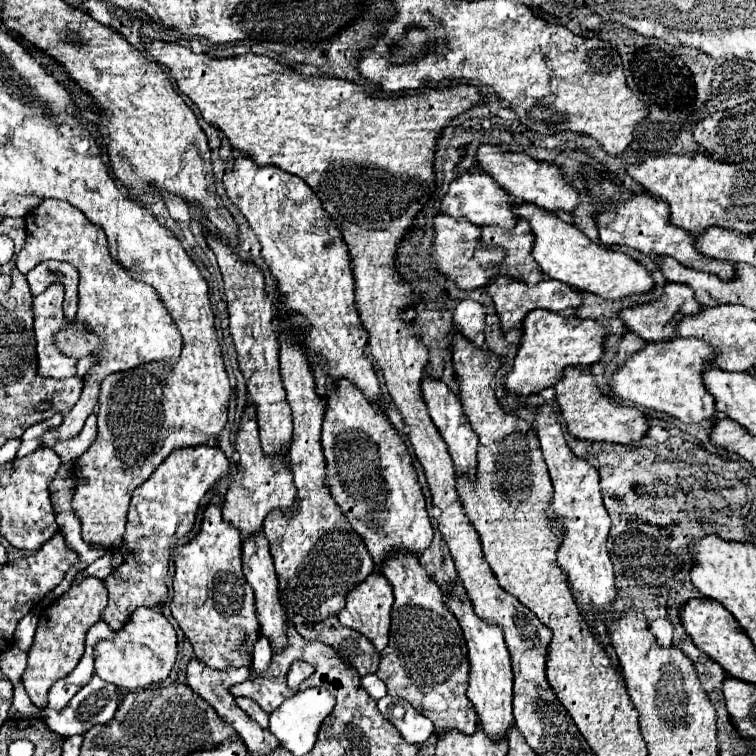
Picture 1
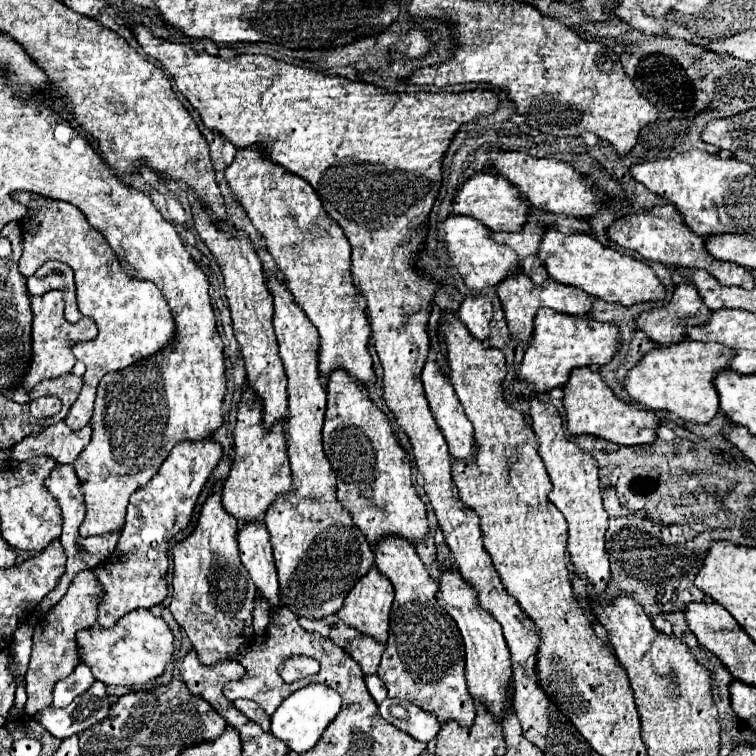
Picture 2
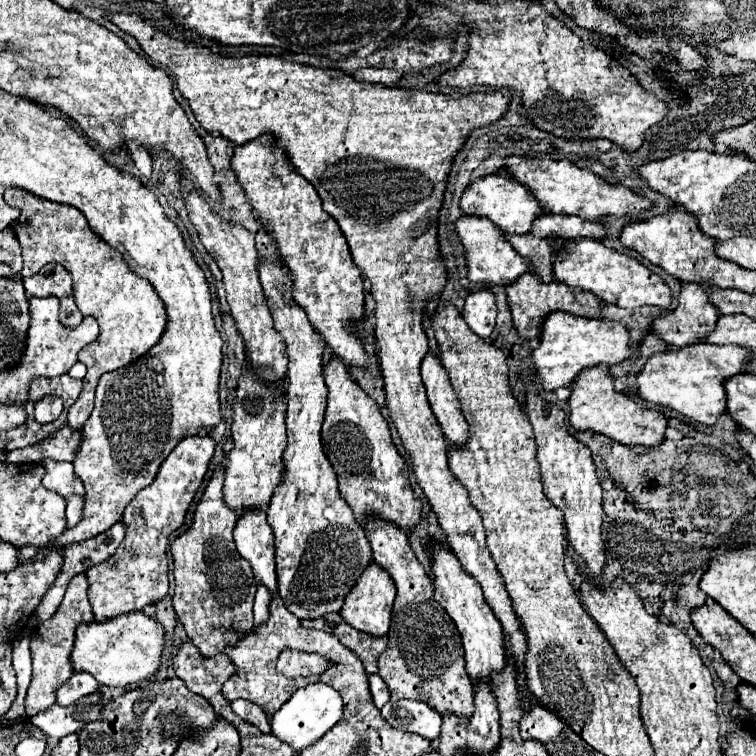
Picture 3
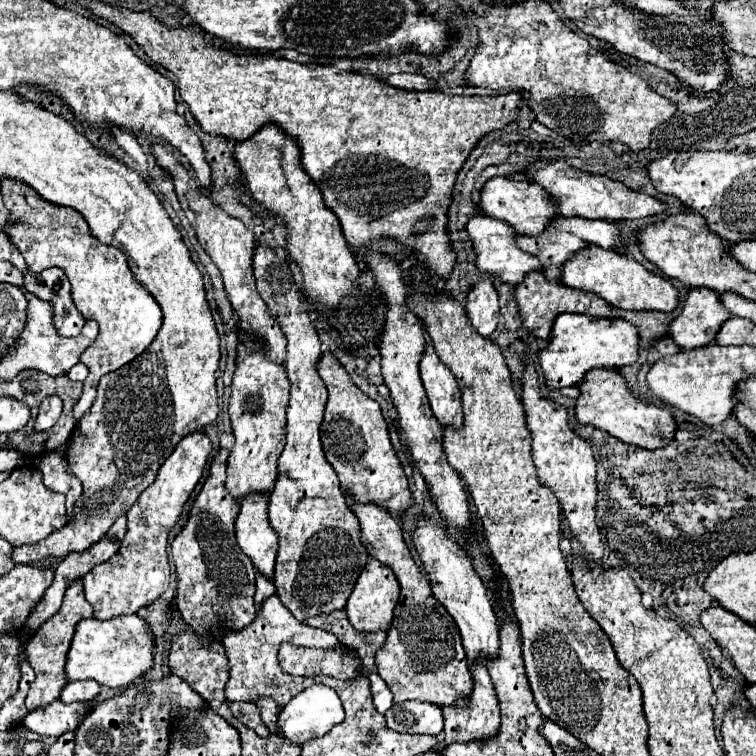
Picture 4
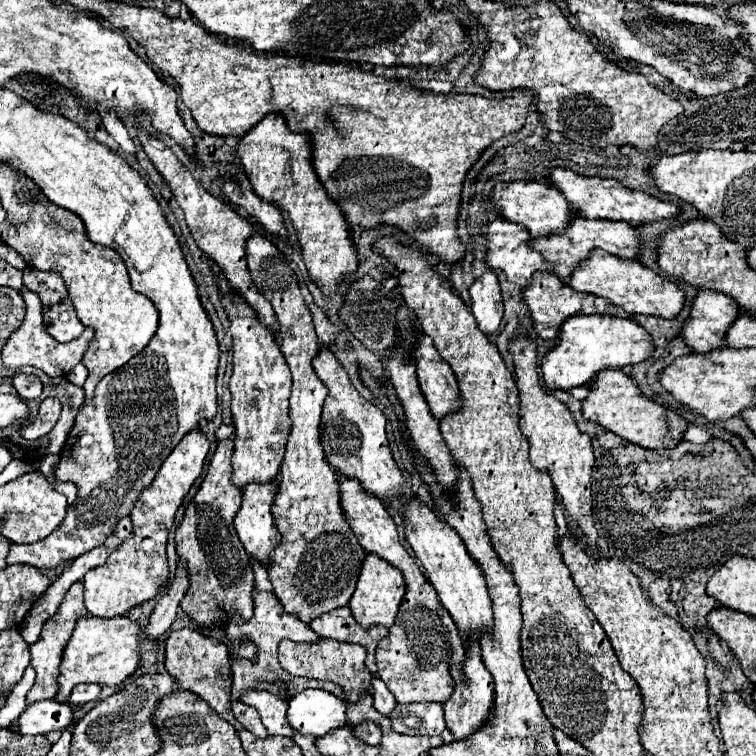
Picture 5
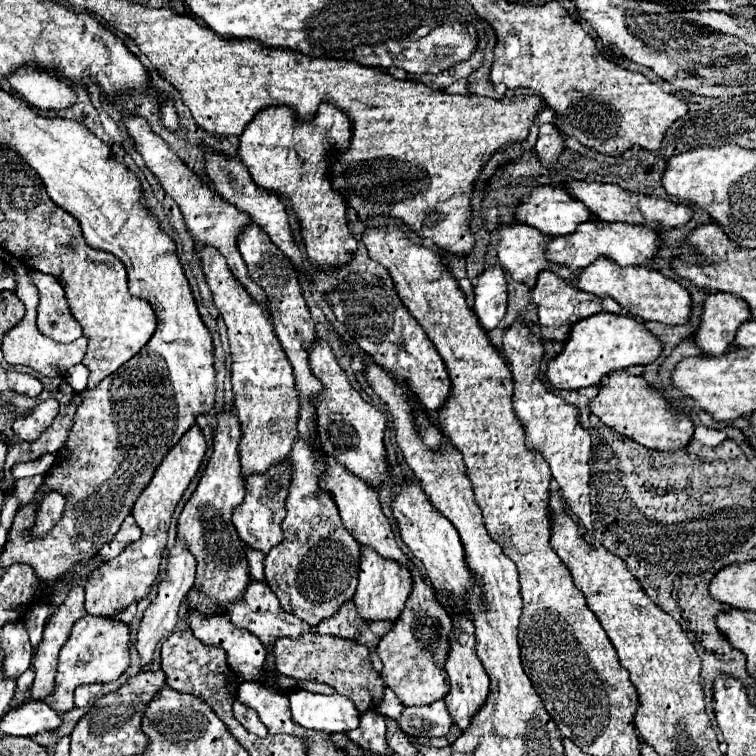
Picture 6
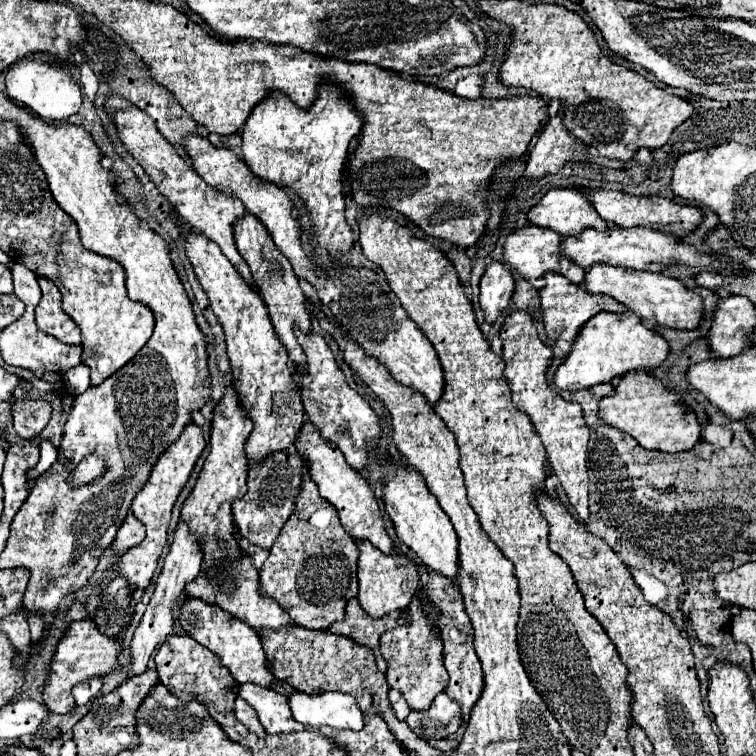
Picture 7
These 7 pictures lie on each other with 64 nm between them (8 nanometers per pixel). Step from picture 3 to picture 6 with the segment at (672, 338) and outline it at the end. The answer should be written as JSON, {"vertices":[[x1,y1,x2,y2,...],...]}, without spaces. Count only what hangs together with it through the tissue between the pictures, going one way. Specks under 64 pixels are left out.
{"vertices":[[710,292,702,304,702,316,694,332,694,342,702,354,724,354,734,346,732,336,736,328,750,318,748,306,740,298,724,292]]}

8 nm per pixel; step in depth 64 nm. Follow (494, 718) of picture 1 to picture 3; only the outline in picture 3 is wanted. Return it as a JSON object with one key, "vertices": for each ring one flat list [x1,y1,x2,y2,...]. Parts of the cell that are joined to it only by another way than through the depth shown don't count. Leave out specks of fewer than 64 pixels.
{"vertices":[[428,544,428,552,432,554,432,570,434,570,434,598,436,602,448,612,448,616,456,622,456,628,462,636,464,652,466,652,466,672,472,680,474,686,478,684,488,684,492,686,492,674,502,672,508,656,506,656,506,644,504,644,504,634,498,618,486,604,482,596,480,584,464,572,460,562,450,550,444,548,434,548]]}

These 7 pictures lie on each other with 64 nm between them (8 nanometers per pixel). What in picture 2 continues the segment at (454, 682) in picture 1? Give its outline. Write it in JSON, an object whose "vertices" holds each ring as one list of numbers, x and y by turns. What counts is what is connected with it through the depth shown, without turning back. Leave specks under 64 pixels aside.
{"vertices":[[398,536,384,538,376,546,374,554,376,554,378,570,384,576,388,576,388,580,392,582,394,592,396,592,396,598,392,604,392,614,390,614,390,638,388,638,386,650,382,654,382,662,378,666,378,676,386,684,388,696,390,698,406,698,408,702,412,702,418,708,426,710,428,714,436,716,440,724,446,724,448,720,456,720,462,728,470,728,474,724,476,706,474,706,474,700,470,698,468,686,466,686,464,642,462,642,462,636,460,636,458,626,452,620,452,616,444,608,438,606,438,600,436,600,438,584,426,572,414,546,410,542,406,542,404,538,398,538]]}

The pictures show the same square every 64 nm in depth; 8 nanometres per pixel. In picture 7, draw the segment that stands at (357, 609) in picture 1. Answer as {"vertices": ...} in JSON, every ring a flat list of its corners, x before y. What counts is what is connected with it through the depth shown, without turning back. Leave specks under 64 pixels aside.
{"vertices":[[368,540,358,542,358,550,360,550,358,600,360,600,360,606,364,608,364,612,372,618,382,618,390,612,406,610,406,606,410,604,410,600,418,588,418,580,420,580,416,564,404,554,394,554,394,556,382,554,378,548,368,544]]}

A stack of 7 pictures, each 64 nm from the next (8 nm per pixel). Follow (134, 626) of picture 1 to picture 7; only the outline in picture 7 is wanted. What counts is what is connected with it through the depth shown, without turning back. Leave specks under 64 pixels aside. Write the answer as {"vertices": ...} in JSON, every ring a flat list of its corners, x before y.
{"vertices":[[86,618,80,622,72,622,70,628,64,632,62,640,58,642,56,654,50,662,50,680,42,688,44,704,48,706,48,710,56,712,56,714,72,712,72,708,76,706,72,688,76,684,88,682,92,678,104,678,110,672,116,672,120,668,120,662,118,662,120,650,122,650,122,638,104,634,100,628,96,628,96,624,92,620]]}

